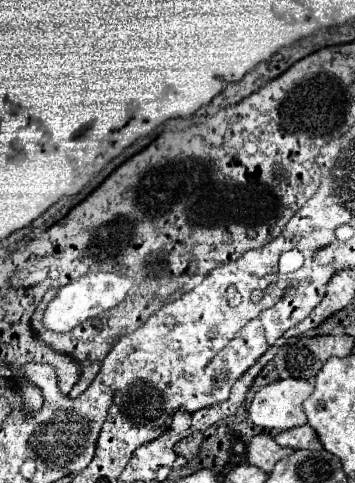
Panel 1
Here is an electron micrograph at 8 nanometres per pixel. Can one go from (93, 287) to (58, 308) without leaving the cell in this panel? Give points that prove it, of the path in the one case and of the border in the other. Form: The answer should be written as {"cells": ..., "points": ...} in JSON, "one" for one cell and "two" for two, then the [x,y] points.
{"cells":"one","points":[[72,313]]}

